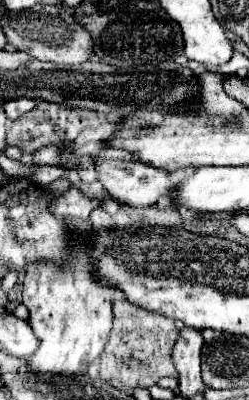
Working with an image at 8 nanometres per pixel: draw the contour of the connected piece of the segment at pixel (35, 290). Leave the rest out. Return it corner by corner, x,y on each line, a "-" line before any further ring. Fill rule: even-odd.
72,247
74,255
66,265
54,263
30,263
24,277
24,305
30,313
28,323
40,341
38,349
30,357
18,375
50,373
50,375
84,375
90,363
98,361
112,329
112,301
116,297
114,287
102,287
90,273
86,259
86,247

